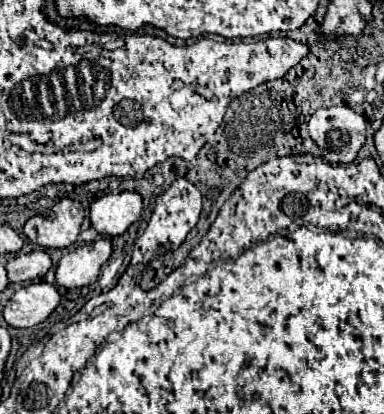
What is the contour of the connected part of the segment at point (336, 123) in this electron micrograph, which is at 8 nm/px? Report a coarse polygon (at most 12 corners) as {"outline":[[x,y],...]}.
{"outline":[[322,107],[308,131],[328,163],[352,163],[364,117]]}

